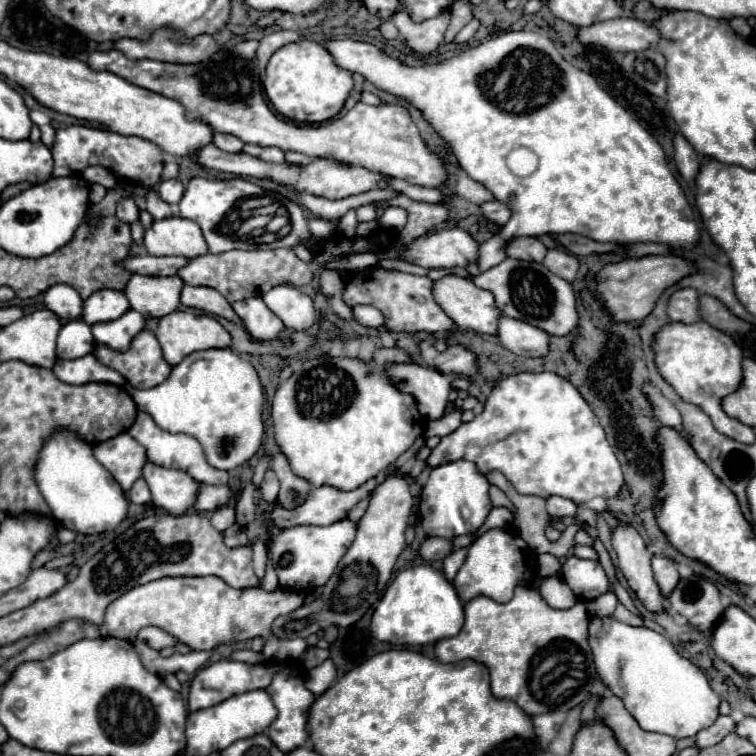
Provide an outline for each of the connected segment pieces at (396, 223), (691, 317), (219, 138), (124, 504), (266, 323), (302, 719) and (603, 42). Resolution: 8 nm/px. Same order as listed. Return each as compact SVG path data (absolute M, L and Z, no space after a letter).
M388 207L380 217L380 227L386 231L402 231L406 225L406 211L400 207Z
M678 289L668 299L668 317L670 321L682 321L682 323L696 323L700 321L698 315L698 291L696 289Z
M214 133L212 143L214 143L218 149L226 151L226 153L240 153L242 147L244 147L244 143L242 143L238 137L232 137L232 135L226 135L226 133Z
M58 431L44 443L36 463L36 483L56 523L76 533L112 531L128 513L128 499L116 479L94 459L92 447L68 431Z
M260 297L236 301L232 303L232 307L236 315L244 321L244 327L250 331L250 335L260 341L274 339L284 329L284 323L264 305Z
M286 667L282 673L278 673L272 679L272 685L266 689L278 709L278 717L276 721L268 727L268 737L272 739L272 743L282 751L282 753L290 753L292 749L298 749L300 745L304 745L304 741L308 739L308 731L306 731L306 723L308 723L308 715L310 715L310 707L316 701L316 695L312 691L306 689L304 679L300 675L290 675L290 669Z
M608 19L578 29L578 41L584 45L600 45L608 51L642 51L658 45L660 33L638 19Z

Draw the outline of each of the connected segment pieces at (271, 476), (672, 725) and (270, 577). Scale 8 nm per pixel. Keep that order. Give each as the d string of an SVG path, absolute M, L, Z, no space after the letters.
M268 469L266 475L264 475L264 481L262 481L262 485L260 485L260 495L262 495L262 499L268 501L268 503L274 503L278 489L280 489L280 485L278 485L278 481L276 481L276 473L272 473L272 469Z
M594 617L590 621L590 647L594 651L594 665L608 689L618 695L632 717L640 723L644 731L656 731L670 735L674 739L694 737L698 731L710 727L718 719L720 697L712 691L706 675L688 659L684 659L674 645L660 633L648 627L632 627L616 621L614 617Z
M268 559L268 565L266 565L266 577L264 577L264 581L262 581L262 587L264 587L266 591L278 589L278 577L276 577L276 571L274 571L270 559Z

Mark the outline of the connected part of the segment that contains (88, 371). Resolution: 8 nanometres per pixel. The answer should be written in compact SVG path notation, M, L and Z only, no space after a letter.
M88 353L78 359L58 359L52 371L60 381L70 383L70 385L84 385L92 381L112 383L120 387L126 385L126 379L118 371L102 365L94 353Z

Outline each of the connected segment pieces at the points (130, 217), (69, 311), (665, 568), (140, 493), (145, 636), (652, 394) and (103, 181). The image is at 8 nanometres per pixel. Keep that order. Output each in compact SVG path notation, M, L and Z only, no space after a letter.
M124 199L124 201L120 201L120 205L118 205L118 209L116 209L116 217L118 217L120 221L124 221L124 223L134 223L134 221L138 221L140 211L138 211L134 199Z
M52 285L52 289L44 293L44 303L60 319L78 319L84 301L70 285Z
M654 557L652 559L652 569L654 569L654 579L656 579L662 595L668 597L672 593L672 589L680 581L680 575L676 571L674 561L672 559L662 559L662 557Z
M138 479L132 489L128 491L128 497L132 503L138 503L138 505L144 505L144 503L150 503L150 489L146 485L144 479Z
M144 627L140 629L138 633L138 639L144 641L146 645L150 645L152 649L164 649L164 647L174 647L176 639L168 633L164 633L162 629L156 629L156 627Z
M646 381L644 387L642 387L642 391L646 393L646 397L648 397L648 401L650 401L652 409L654 409L654 415L658 417L658 421L660 421L662 425L674 427L676 431L682 431L682 419L680 419L678 409L676 409L652 383Z
M86 167L84 171L82 171L82 177L88 181L88 183L98 183L98 185L104 185L106 189L110 189L112 185L118 185L118 181L116 181L116 177L108 171L108 169L104 169L104 167Z

